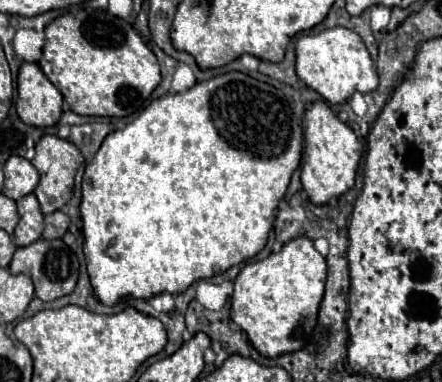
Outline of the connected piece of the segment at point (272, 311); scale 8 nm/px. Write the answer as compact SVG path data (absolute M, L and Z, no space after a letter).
M295 237L283 245L279 253L271 253L261 261L247 263L239 275L235 277L235 291L231 295L231 319L247 333L251 345L265 357L279 357L285 353L299 351L317 323L319 303L323 299L327 279L327 263L325 257L313 247L309 237Z

